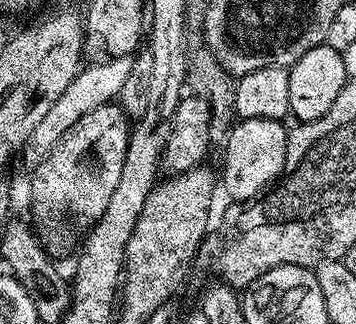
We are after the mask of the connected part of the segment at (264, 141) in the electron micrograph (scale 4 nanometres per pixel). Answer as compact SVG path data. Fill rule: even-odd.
M239 119L236 124L227 139L221 187L238 201L250 201L262 195L284 174L288 128L278 119Z

